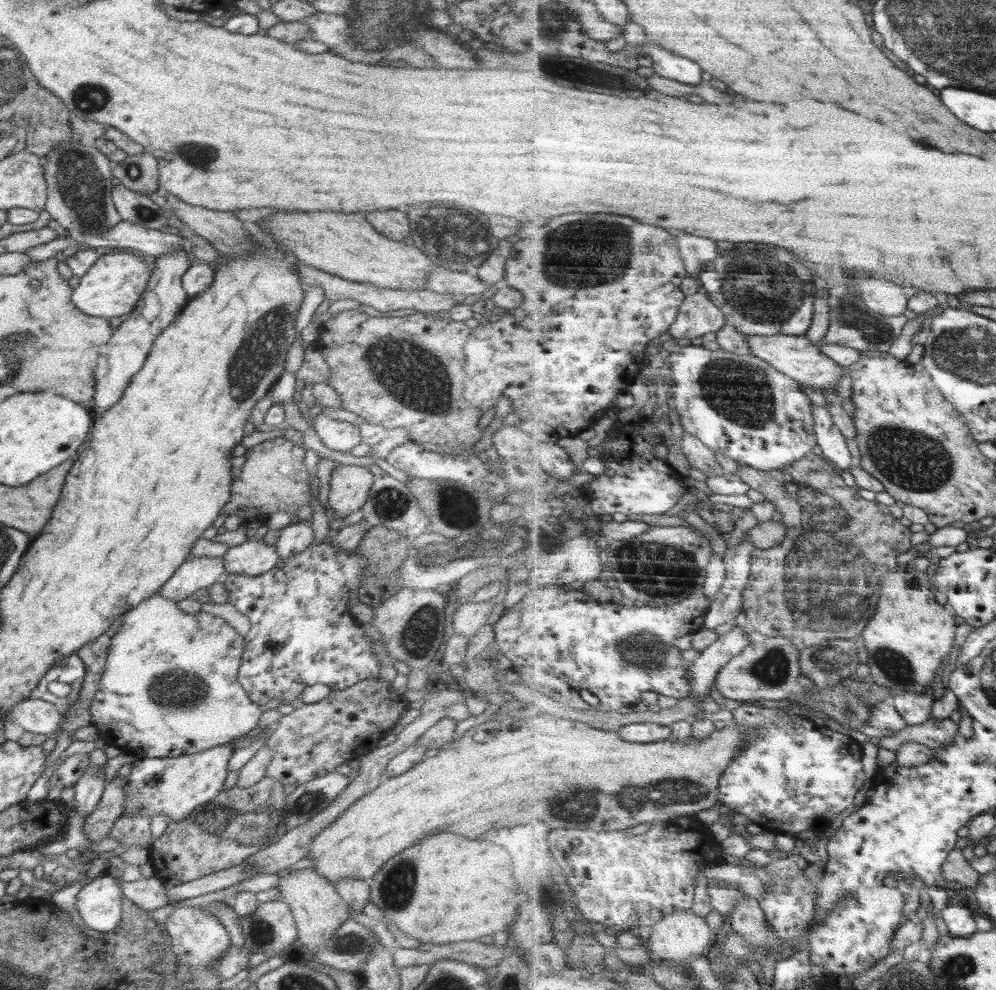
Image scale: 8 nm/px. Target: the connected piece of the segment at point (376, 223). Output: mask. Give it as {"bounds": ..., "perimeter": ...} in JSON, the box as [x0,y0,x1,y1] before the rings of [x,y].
{"bounds":[365,210,410,241],"perimeter":[[[384,210],[384,212],[369,212],[365,220],[379,233],[391,240],[406,241],[410,234],[410,224],[405,212]]]}

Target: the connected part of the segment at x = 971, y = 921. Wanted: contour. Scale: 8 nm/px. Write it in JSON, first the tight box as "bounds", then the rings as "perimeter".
{"bounds":[939,894,978,937],"perimeter":[[[952,894],[948,906],[939,912],[949,928],[949,934],[968,937],[978,932],[976,912],[968,906],[969,903],[964,898]]]}

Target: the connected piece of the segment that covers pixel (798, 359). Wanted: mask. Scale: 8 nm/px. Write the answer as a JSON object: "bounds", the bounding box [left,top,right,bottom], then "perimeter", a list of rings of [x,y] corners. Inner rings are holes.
{"bounds":[749,335,846,392],"perimeter":[[[750,335],[749,342],[751,352],[764,358],[764,360],[774,365],[777,369],[780,369],[780,371],[790,375],[792,378],[803,381],[808,386],[814,386],[814,388],[818,388],[818,390],[824,392],[832,392],[832,390],[838,390],[840,388],[840,382],[844,380],[846,367],[844,368],[844,366],[838,364],[828,354],[824,354],[820,346],[814,344],[806,335]]]}

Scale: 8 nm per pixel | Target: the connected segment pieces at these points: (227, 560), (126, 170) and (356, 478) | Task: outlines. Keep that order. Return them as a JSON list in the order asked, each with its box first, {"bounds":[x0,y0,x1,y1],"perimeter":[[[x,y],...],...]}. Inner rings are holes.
[{"bounds":[223,540,281,576],"perimeter":[[[252,540],[228,547],[223,558],[227,574],[242,574],[242,576],[260,576],[272,570],[281,560],[275,545]]]},{"bounds":[112,151,159,196],"perimeter":[[[147,151],[127,155],[122,162],[113,164],[112,174],[124,187],[142,196],[159,192],[157,160]]]},{"bounds":[328,464,375,517],"perimeter":[[[342,464],[332,472],[328,496],[329,506],[342,517],[363,508],[375,478],[368,468]]]}]

